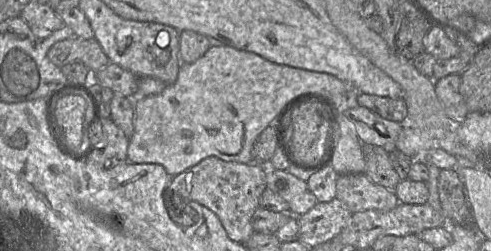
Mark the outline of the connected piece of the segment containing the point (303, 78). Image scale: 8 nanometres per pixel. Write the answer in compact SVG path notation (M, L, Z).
M224 44L217 47L210 47L202 57L200 57L193 63L181 63L176 81L173 84L167 85L161 93L147 97L136 97L134 99L134 131L132 136L129 138L129 144L127 148L127 160L136 164L159 164L164 167L166 172L171 177L174 177L184 172L185 170L195 166L196 164L208 157L216 157L227 162L250 164L252 162L255 162L253 156L253 145L259 134L266 127L274 123L275 118L286 104L288 104L296 98L299 98L309 93L318 94L327 98L334 107L336 112L338 130L336 146L331 162L331 166L333 167L333 169L337 172L338 175L364 173L365 158L363 153L363 144L356 134L356 129L353 123L351 123L344 115L346 110L357 106L357 97L360 92L353 85L328 73L310 71L306 69L273 63L255 53L239 50Z

